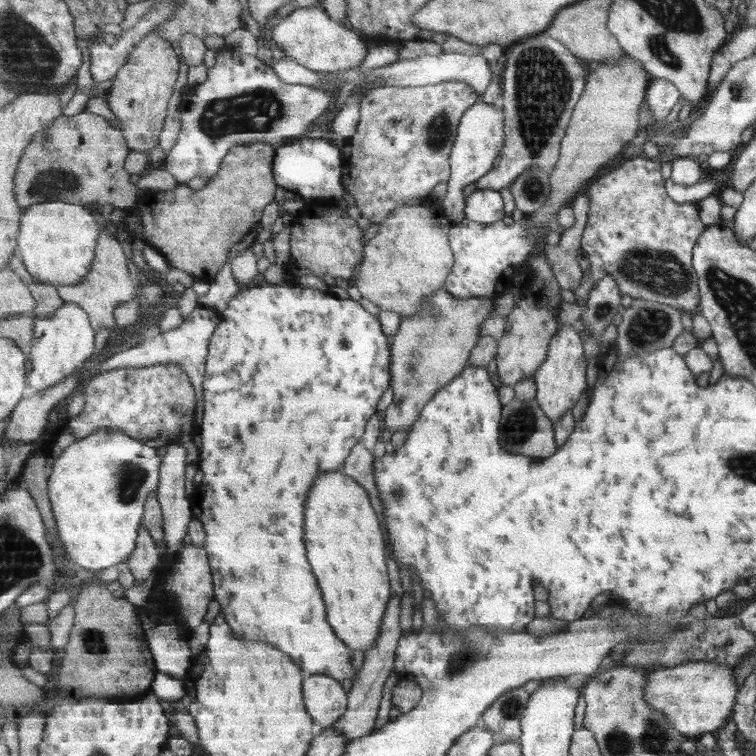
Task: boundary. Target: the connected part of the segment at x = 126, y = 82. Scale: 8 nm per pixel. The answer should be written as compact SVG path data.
M153 29L135 47L127 64L119 69L106 98L110 110L120 121L120 128L124 131L131 151L147 153L159 146L169 100L179 78L179 66L181 61L169 40L165 40Z

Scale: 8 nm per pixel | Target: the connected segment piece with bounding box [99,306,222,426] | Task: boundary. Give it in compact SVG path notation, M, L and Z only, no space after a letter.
M197 306L190 314L187 320L178 328L159 333L151 339L144 339L143 343L136 347L127 348L125 351L115 353L114 355L104 357L99 371L110 371L118 368L145 368L160 364L175 363L183 367L183 370L189 375L197 395L196 424L199 426L203 422L203 410L205 410L205 389L204 380L206 375L208 354L210 342L213 334L222 320L221 313L215 310L209 310L205 307Z

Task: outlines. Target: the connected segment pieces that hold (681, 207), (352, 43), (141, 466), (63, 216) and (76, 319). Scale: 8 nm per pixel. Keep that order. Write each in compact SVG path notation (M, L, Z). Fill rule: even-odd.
M633 156L629 159L621 161L619 164L614 165L609 170L597 175L591 182L589 182L589 188L587 188L587 199L589 199L589 208L587 212L586 222L582 235L580 238L580 248L585 253L589 266L584 270L580 283L572 290L575 303L583 307L584 302L587 300L590 288L595 286L595 283L603 276L608 274L613 277L617 290L620 294L627 294L629 298L638 298L639 300L651 300L653 302L659 302L659 304L666 304L677 309L682 313L690 313L695 310L695 307L699 302L698 286L696 283L696 274L692 269L692 249L697 242L697 236L703 232L706 227L698 218L698 212L695 204L676 204L673 200L669 199L664 190L664 180L661 178L661 171L659 171L661 160L659 159L647 159L645 156Z
M321 6L295 7L291 14L281 18L280 23L274 26L272 39L286 56L315 72L335 73L355 69L363 64L369 52L369 45L356 32L349 30L342 22L331 20Z
M99 429L87 438L75 440L53 460L48 480L50 501L60 534L59 541L69 563L73 562L91 572L126 565L137 546L140 527L144 522L145 503L151 493L158 492L161 464L157 447L113 429Z
M62 201L35 204L21 214L18 250L39 282L73 286L83 282L92 269L102 227L102 220L91 207Z
M64 301L63 308L51 318L35 317L35 334L30 346L32 369L28 372L28 384L36 392L45 392L52 386L63 382L67 377L78 372L87 360L98 354L95 350L95 333L88 311L76 302Z

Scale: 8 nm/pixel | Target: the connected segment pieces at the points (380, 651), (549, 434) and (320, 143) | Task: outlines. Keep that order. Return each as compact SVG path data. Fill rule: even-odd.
M393 595L390 598L384 621L381 623L380 637L371 650L365 651L364 664L360 669L359 678L348 693L348 711L331 727L348 740L369 736L375 731L377 712L379 712L379 706L383 700L383 688L385 688L385 682L391 676L391 672L396 671L395 656L403 636L401 606L399 604L401 604L401 599Z
M513 398L501 407L500 437L510 454L524 455L531 459L549 458L557 447L553 435L552 423L533 398L531 400Z
M301 138L301 140L295 140L293 144L281 145L276 149L274 174L279 187L293 192L304 202L321 201L343 206L349 201L343 182L344 157L342 150L339 150L330 140Z

